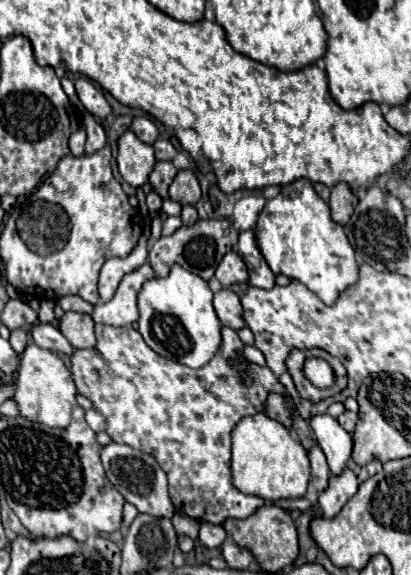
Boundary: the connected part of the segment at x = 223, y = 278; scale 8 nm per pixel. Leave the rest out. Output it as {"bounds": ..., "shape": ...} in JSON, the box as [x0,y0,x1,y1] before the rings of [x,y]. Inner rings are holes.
{"bounds":[214,251,248,287],"shape":[[[230,251],[222,257],[218,269],[216,269],[216,275],[214,275],[222,287],[230,287],[232,283],[242,283],[248,279],[248,271],[246,271],[246,265],[244,261],[240,259],[238,253]]]}

